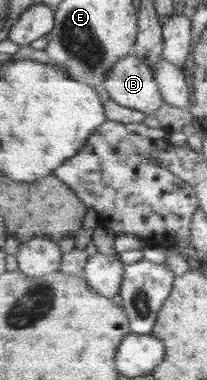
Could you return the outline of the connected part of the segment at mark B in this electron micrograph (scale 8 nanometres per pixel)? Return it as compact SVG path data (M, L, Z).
M135 53L115 64L103 86L115 102L127 108L141 110L150 116L166 103L154 71Z

